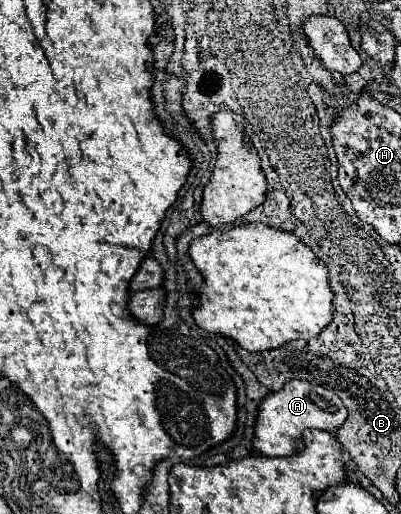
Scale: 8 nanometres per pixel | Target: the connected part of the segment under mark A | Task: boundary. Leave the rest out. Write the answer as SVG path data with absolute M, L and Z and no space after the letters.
M293 379L285 383L281 391L269 393L259 401L255 427L253 427L253 449L269 457L293 455L297 449L299 451L303 449L301 443L303 429L323 429L333 433L339 429L345 417L347 417L347 409L333 389L327 389L323 385L311 385L309 381Z

